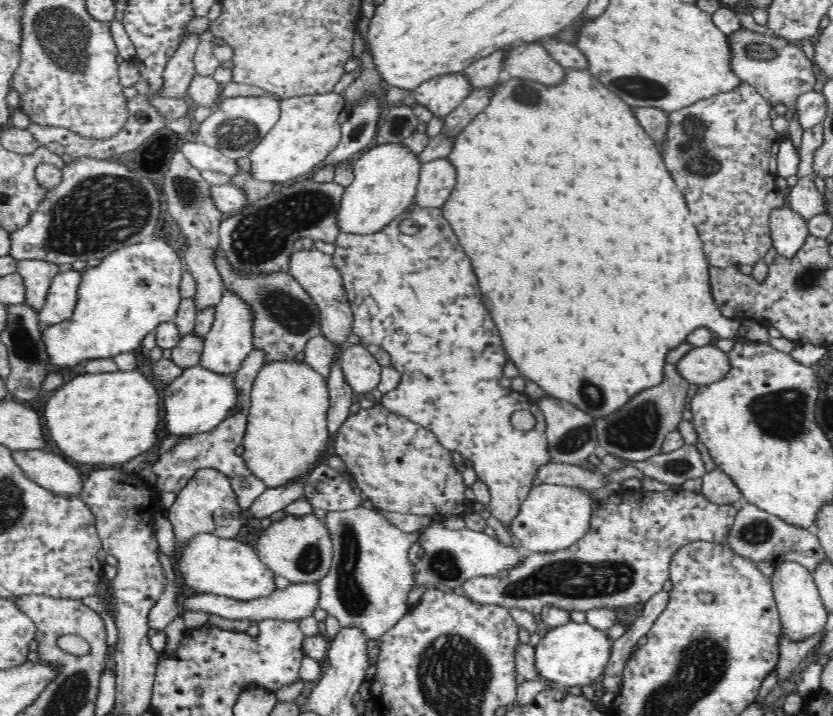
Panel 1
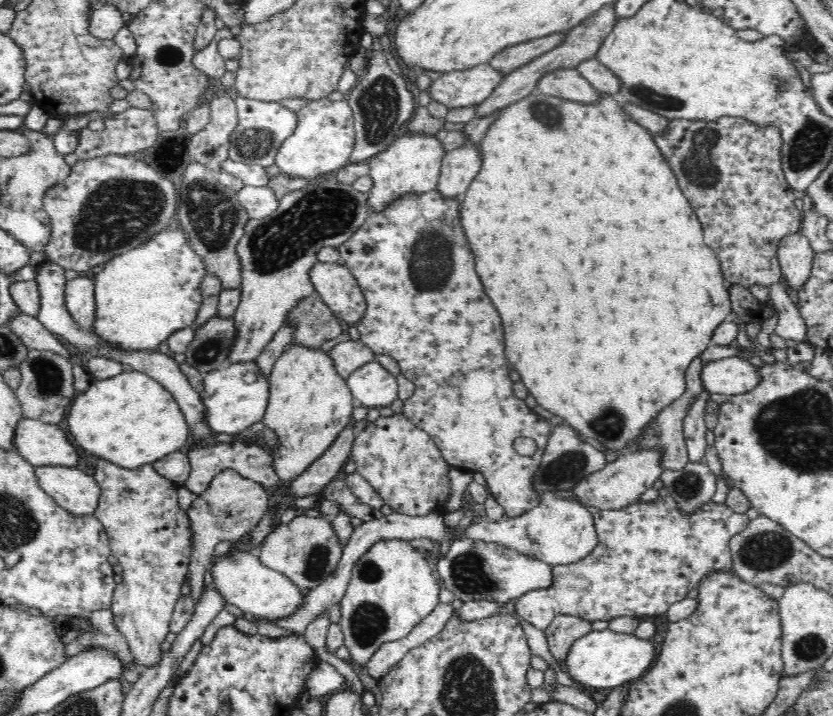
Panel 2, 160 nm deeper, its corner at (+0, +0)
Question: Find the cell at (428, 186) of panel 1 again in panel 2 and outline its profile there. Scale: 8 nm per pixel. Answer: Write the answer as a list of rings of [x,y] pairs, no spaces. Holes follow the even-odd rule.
[[[470,143],[448,151],[441,160],[442,170],[436,186],[437,192],[445,198],[462,196],[473,178],[480,174],[482,163],[483,156],[477,144]]]

